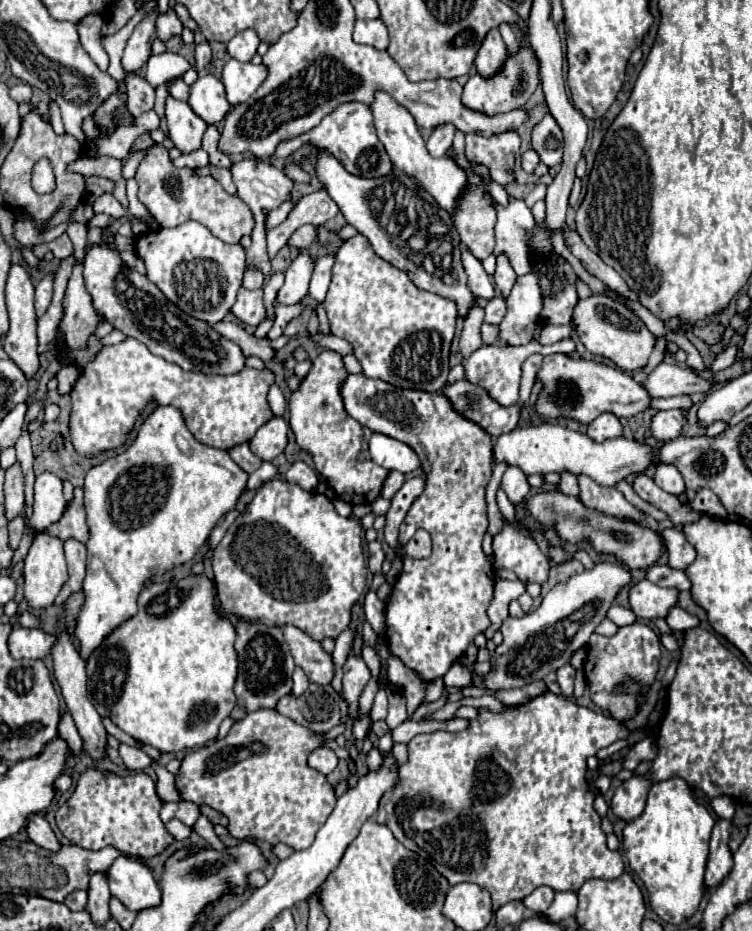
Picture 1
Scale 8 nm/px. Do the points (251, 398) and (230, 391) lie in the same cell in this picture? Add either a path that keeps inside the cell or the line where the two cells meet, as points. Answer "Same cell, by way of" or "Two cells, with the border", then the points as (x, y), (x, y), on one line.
Same cell, by way of (241, 392)

